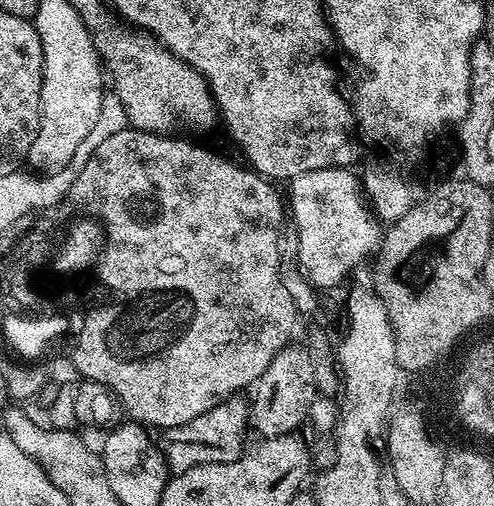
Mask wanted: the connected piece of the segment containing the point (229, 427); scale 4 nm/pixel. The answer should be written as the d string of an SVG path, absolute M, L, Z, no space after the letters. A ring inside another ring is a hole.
M237 394L206 410L206 414L198 414L198 418L190 418L190 422L182 422L182 426L178 426L178 430L182 430L182 427L192 430L196 426L200 430L200 438L190 434L190 438L186 436L178 440L174 438L173 428L163 429L158 436L158 447L164 453L164 463L167 464L169 473L185 472L194 466L210 466L237 460L246 450L244 435L249 435L250 432L249 411L249 401Z

